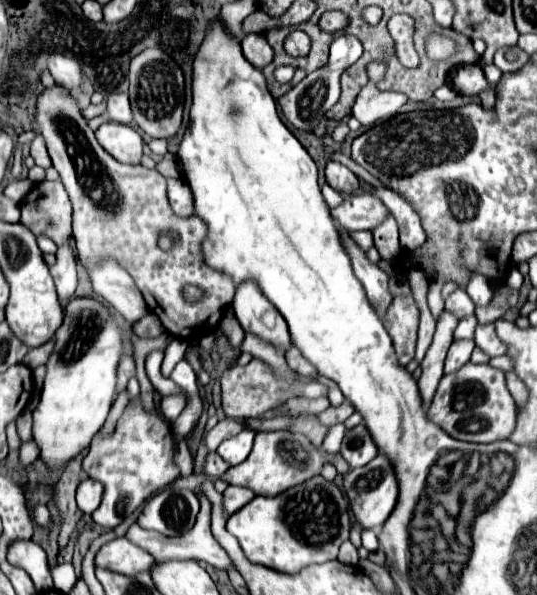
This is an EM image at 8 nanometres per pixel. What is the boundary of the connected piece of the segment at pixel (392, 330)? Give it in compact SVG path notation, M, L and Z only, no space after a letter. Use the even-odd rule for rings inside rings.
M395 297L385 313L383 325L393 339L397 359L401 365L407 365L415 355L417 341L417 325L419 325L419 309L413 297Z

